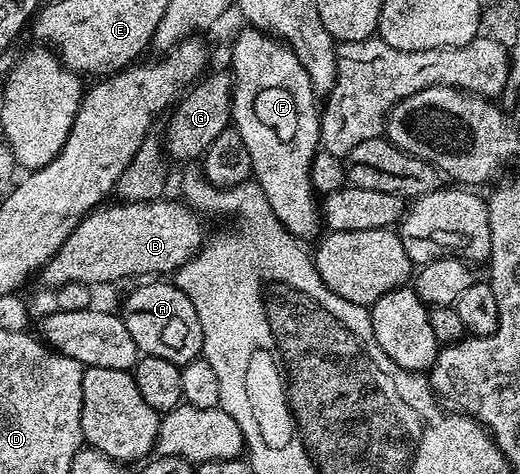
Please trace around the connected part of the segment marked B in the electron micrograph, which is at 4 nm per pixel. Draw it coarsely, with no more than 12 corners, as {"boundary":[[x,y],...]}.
{"boundary":[[114,201],[40,272],[57,289],[177,272],[204,246],[199,212]]}

